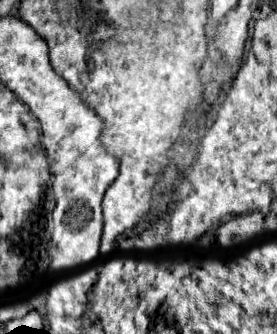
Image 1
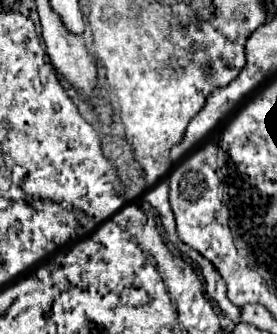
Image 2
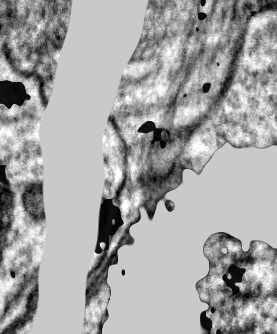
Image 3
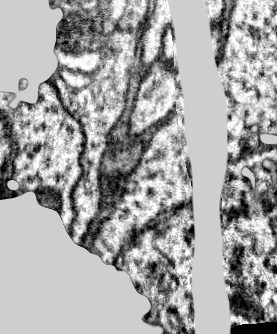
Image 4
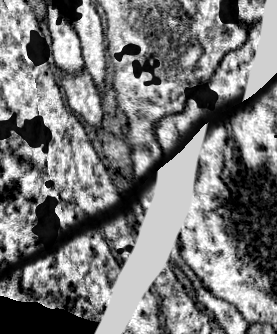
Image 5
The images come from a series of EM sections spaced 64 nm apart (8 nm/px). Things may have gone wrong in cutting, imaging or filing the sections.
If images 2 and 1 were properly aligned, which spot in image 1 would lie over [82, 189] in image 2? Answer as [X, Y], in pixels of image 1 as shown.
[210, 201]

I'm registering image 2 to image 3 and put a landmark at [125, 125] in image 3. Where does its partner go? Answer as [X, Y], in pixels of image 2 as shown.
[172, 127]

